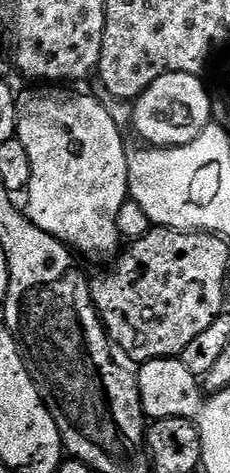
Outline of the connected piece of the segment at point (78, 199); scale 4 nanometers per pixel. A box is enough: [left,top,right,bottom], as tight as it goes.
[17,89,130,260]

